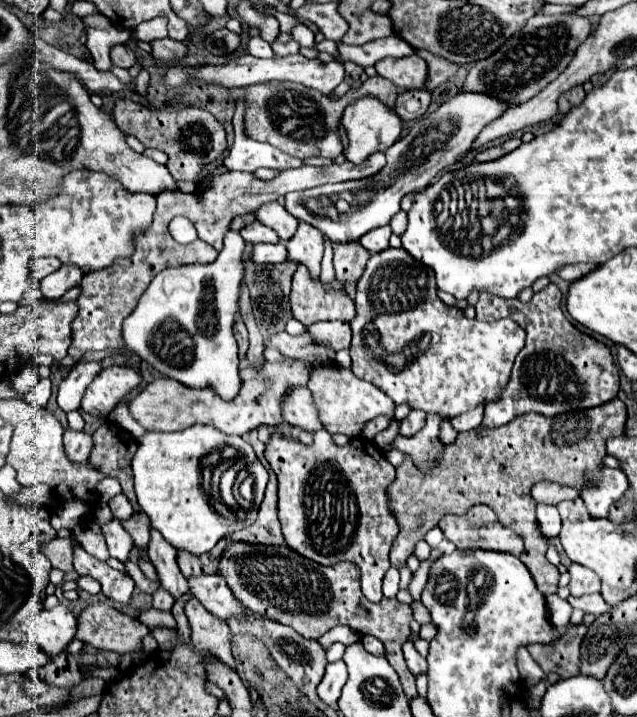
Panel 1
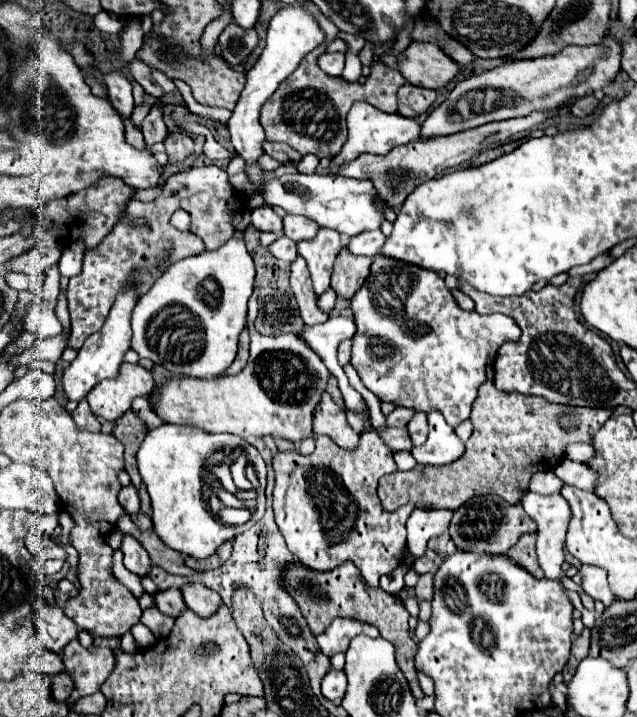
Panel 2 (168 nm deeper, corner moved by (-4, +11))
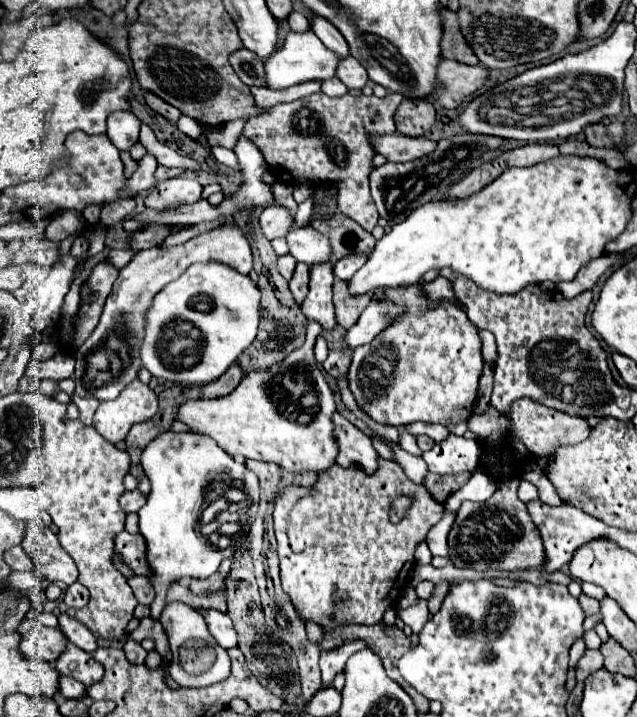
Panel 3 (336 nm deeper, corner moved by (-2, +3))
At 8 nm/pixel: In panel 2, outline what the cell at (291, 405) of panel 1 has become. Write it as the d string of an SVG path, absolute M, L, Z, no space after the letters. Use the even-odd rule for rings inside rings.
M324 392L320 404L316 406L316 412L312 414L312 426L314 434L326 434L342 448L356 448L358 444L358 434L352 432L346 422L346 414L338 404L334 404L328 392Z

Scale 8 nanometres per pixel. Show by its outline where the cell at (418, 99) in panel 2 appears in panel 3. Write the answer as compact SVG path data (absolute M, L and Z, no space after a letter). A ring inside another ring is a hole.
M402 100L394 114L396 130L404 136L424 136L434 124L434 106L428 100Z

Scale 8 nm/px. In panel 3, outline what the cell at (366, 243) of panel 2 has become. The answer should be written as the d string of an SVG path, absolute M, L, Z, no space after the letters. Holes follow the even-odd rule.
M350 254L350 256L346 256L334 264L334 276L338 280L350 280L354 276L354 272L364 266L364 262L366 262L366 256Z

